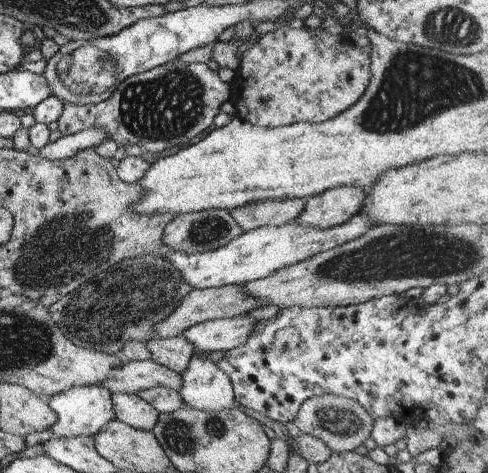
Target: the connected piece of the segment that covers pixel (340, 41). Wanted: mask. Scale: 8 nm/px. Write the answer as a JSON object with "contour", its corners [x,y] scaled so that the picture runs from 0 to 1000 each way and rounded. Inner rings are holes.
{"contour":[[[584,53],[568,61],[545,59],[520,95],[498,110],[477,171],[469,175],[469,211],[490,252],[531,268],[559,273],[613,258],[652,262],[682,252],[730,220],[746,199],[760,161],[754,104],[725,95],[709,72],[684,74],[658,57],[605,61]]]}

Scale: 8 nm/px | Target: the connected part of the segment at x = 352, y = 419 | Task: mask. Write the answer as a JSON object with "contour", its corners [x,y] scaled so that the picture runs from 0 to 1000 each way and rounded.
{"contour":[[[660,835],[625,846],[594,903],[611,918],[658,926],[684,958],[725,953],[760,922],[764,879],[732,848],[707,837]]]}

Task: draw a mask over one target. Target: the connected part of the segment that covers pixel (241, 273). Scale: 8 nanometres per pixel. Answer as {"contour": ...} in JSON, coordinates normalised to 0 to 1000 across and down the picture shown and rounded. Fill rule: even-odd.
{"contour":[[[730,450],[709,469],[676,480],[648,482],[617,476],[607,467],[574,478],[541,476],[527,484],[500,488],[463,520],[436,531],[402,537],[381,537],[336,524],[330,539],[344,548],[371,575],[377,592],[398,611],[447,609],[463,603],[502,603],[512,594],[527,594],[553,584],[559,575],[574,573],[637,541],[697,520],[707,512],[748,497],[768,469],[750,450]]]}

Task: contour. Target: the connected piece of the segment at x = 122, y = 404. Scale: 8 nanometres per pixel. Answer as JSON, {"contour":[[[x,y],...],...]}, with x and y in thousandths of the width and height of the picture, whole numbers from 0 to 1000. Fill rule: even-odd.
{"contour":[[[230,831],[236,884],[277,907],[311,911],[326,886],[326,871],[283,835]]]}

